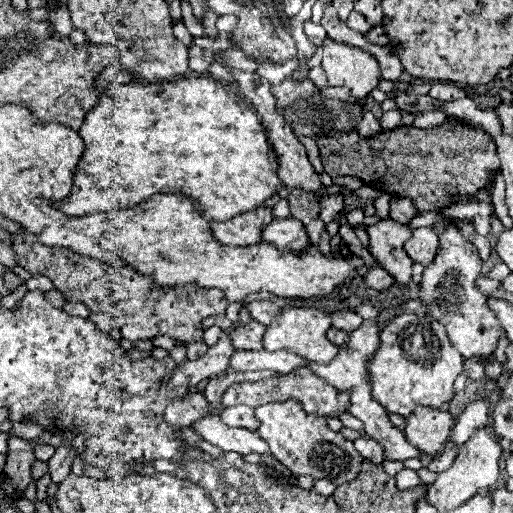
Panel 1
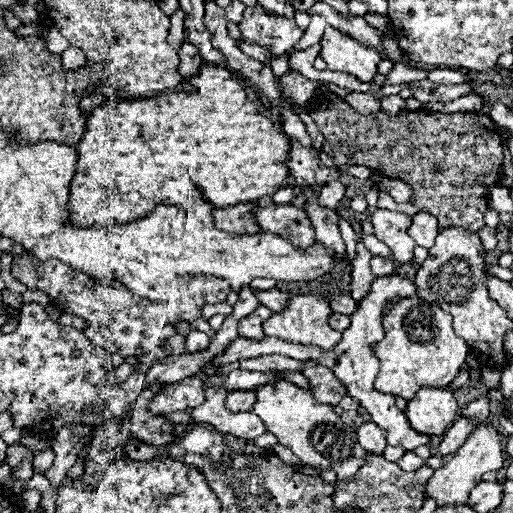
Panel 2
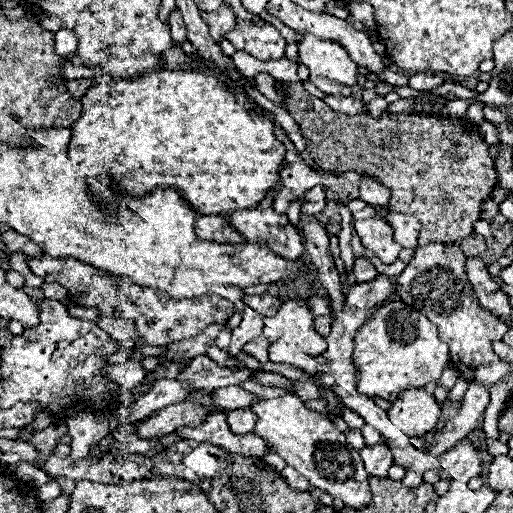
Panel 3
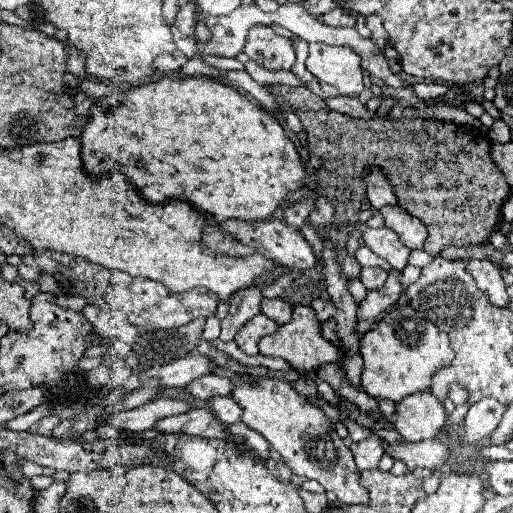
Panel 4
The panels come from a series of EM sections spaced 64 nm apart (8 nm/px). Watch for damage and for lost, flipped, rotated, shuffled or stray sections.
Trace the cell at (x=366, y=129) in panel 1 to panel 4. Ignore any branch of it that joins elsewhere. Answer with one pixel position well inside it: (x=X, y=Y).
(x=353, y=107)

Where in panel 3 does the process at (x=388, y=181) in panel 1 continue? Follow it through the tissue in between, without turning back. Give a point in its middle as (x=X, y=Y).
(x=439, y=169)

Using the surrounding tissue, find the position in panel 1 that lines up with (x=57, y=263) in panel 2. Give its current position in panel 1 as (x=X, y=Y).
(x=61, y=249)

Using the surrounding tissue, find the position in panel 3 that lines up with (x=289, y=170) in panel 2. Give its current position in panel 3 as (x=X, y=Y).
(x=275, y=176)

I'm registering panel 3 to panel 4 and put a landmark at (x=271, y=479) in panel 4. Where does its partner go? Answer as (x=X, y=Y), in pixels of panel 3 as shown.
(x=281, y=487)

